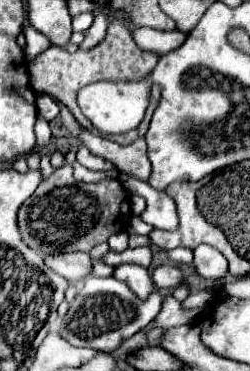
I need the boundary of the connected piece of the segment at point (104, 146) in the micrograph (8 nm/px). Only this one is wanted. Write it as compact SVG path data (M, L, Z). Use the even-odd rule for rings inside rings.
M83 130L79 138L91 152L95 152L95 156L111 160L119 172L129 174L129 176L143 180L143 182L149 180L151 162L147 158L147 144L143 138L135 140L129 146L119 146L115 142L109 142L108 139L93 136L87 130Z

